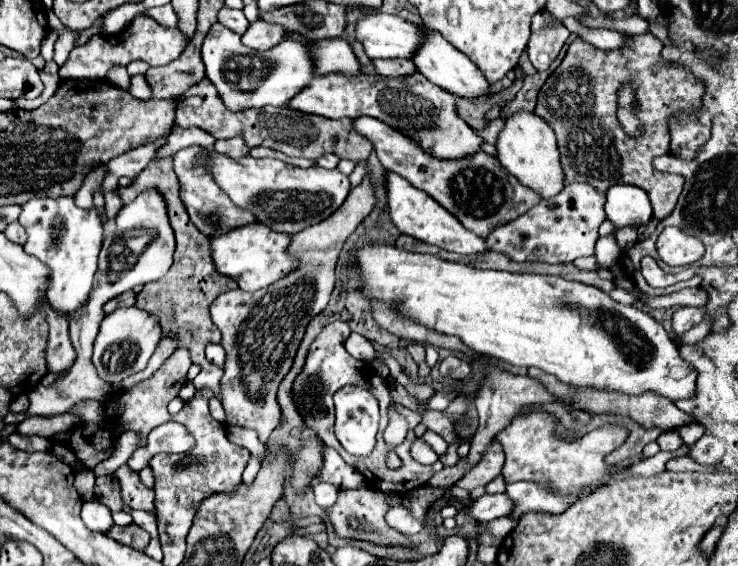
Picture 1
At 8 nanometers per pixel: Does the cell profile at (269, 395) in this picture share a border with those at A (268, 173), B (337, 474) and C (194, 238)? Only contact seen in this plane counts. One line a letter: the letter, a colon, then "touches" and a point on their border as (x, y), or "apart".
A: touches (323, 219)
B: apart
C: touches (210, 315)

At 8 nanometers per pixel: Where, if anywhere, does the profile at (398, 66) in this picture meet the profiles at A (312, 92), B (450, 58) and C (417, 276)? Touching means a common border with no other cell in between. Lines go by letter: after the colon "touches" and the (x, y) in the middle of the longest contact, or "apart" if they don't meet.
A: touches (396, 77)
B: touches (414, 64)
C: apart

